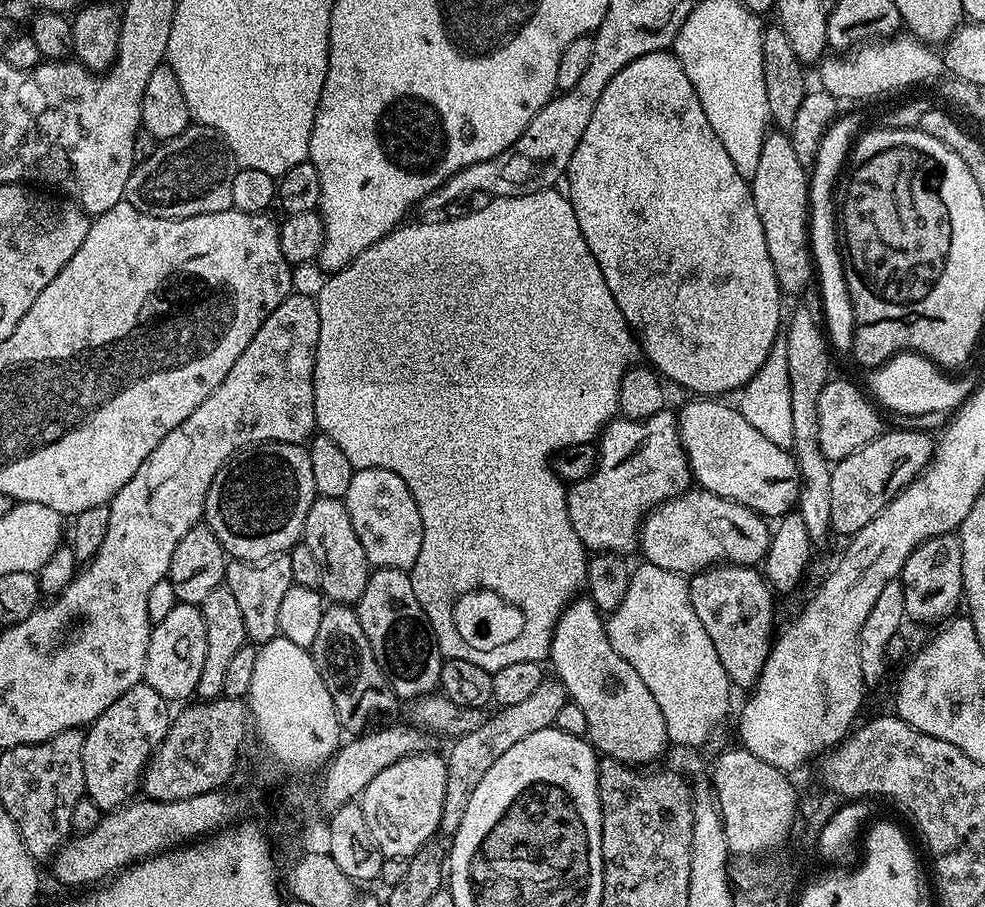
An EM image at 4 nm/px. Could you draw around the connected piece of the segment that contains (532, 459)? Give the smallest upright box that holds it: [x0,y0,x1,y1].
[314,187,638,666]

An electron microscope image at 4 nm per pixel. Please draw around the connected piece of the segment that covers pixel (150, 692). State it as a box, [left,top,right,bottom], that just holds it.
[82,682,174,810]

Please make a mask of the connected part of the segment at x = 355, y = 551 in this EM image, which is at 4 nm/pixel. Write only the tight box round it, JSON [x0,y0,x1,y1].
[302,497,370,605]

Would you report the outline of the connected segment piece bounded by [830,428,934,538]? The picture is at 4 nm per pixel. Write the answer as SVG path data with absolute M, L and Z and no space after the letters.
M896 428L893 432L881 431L879 436L875 436L866 446L854 450L854 454L846 454L846 458L835 461L832 464L830 474L830 522L832 532L841 532L844 538L855 536L866 522L873 520L893 498L903 490L914 478L923 472L925 466L932 460L934 451L933 437L928 437L926 433L919 432L916 428Z

